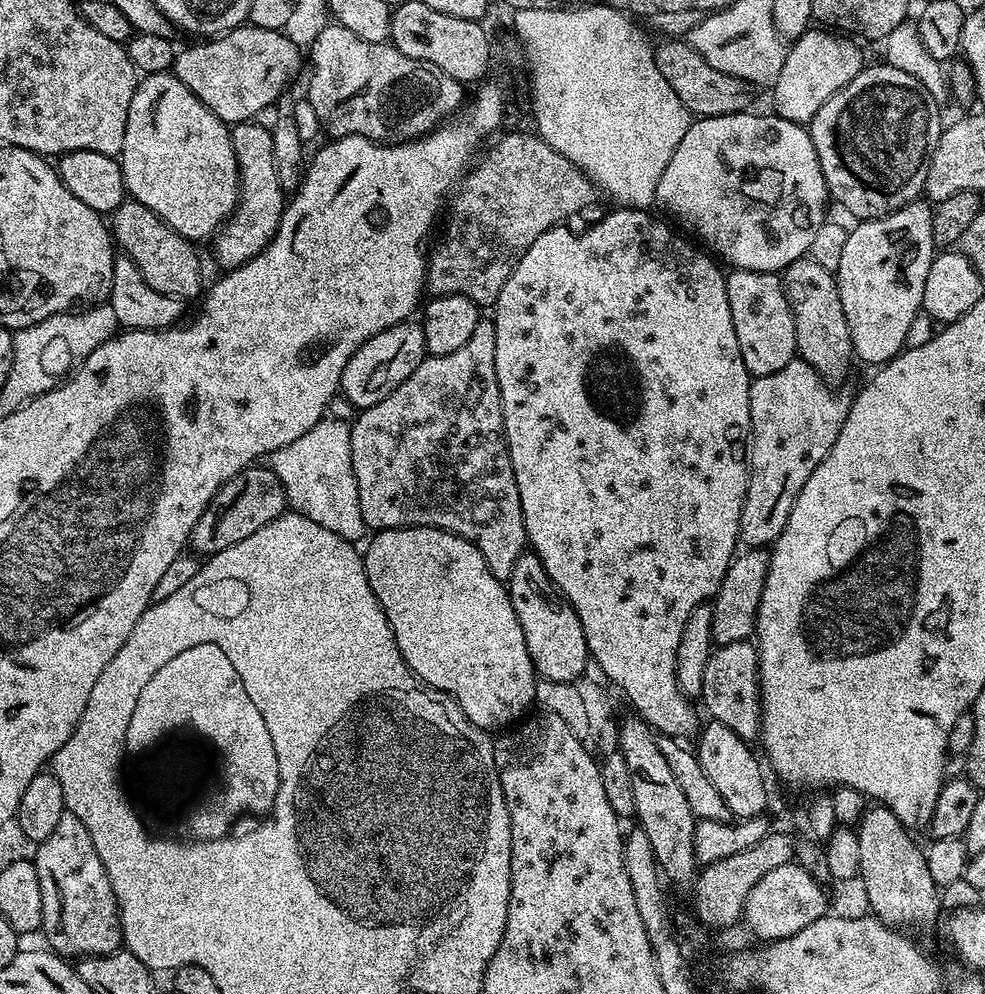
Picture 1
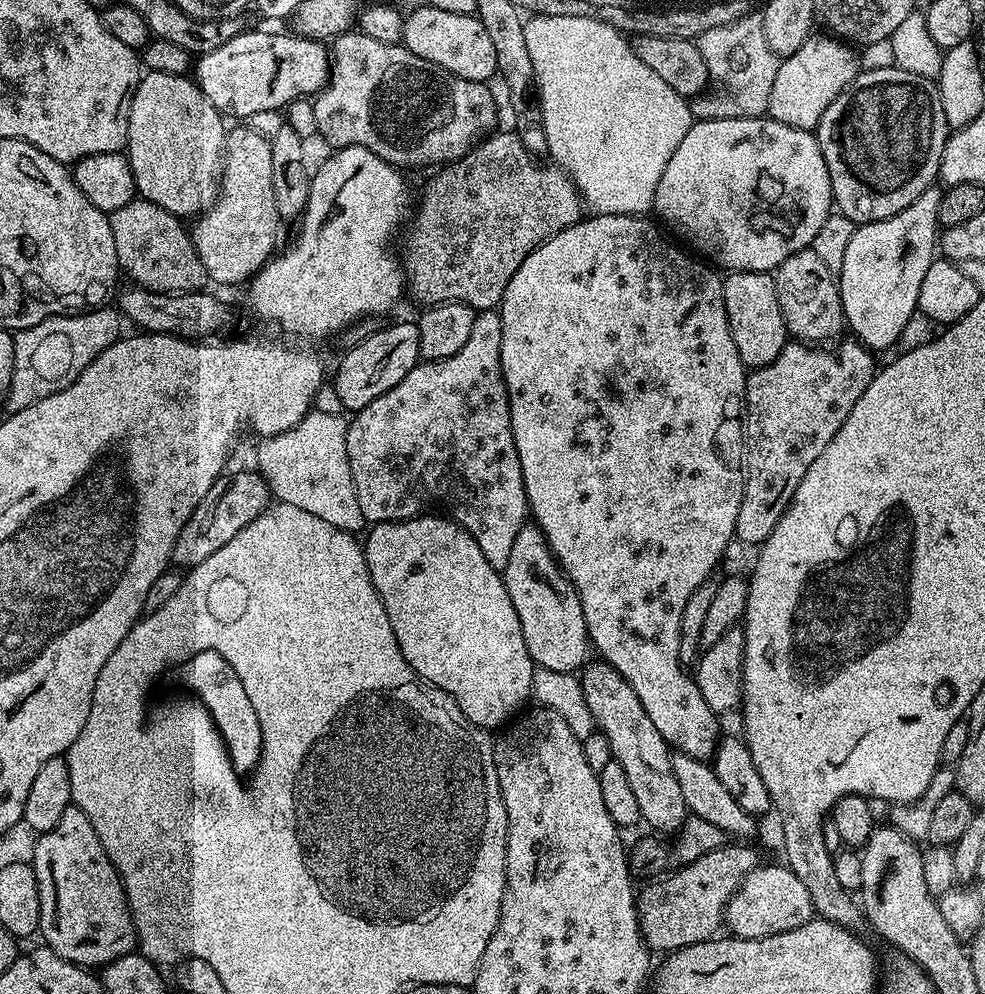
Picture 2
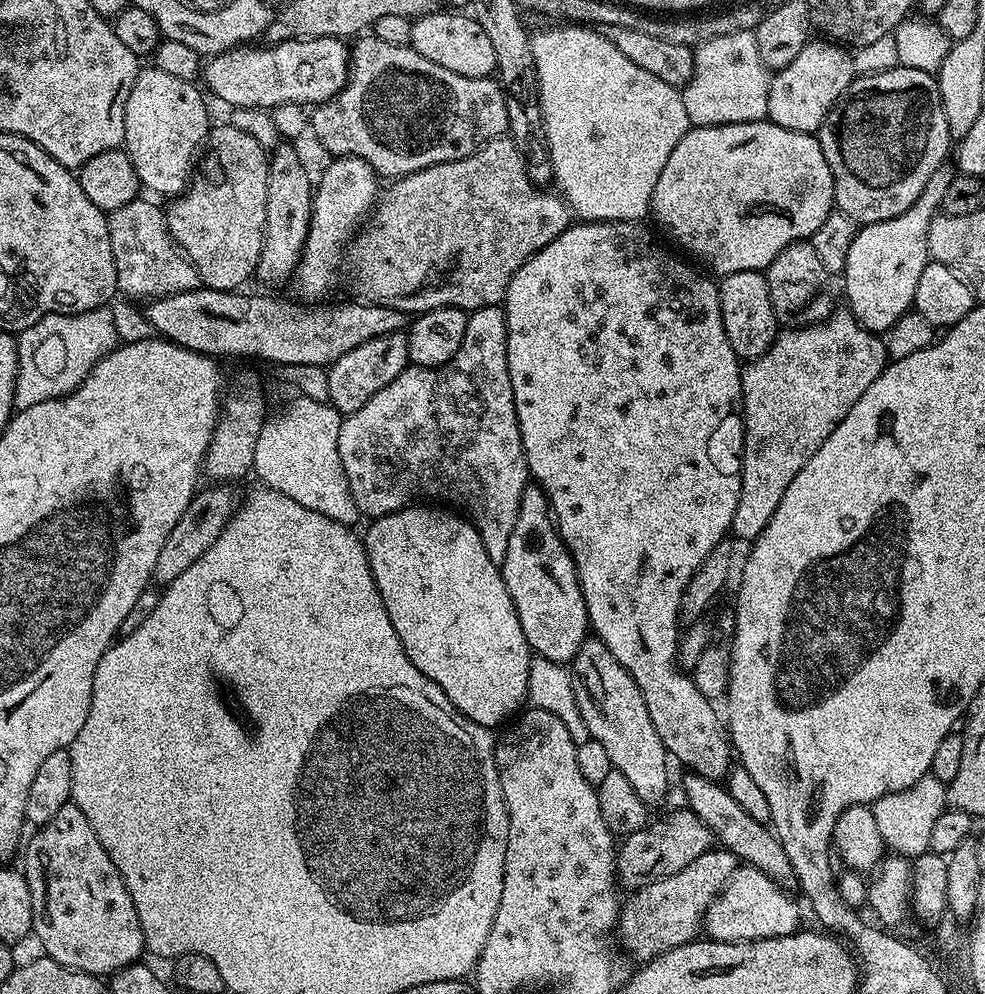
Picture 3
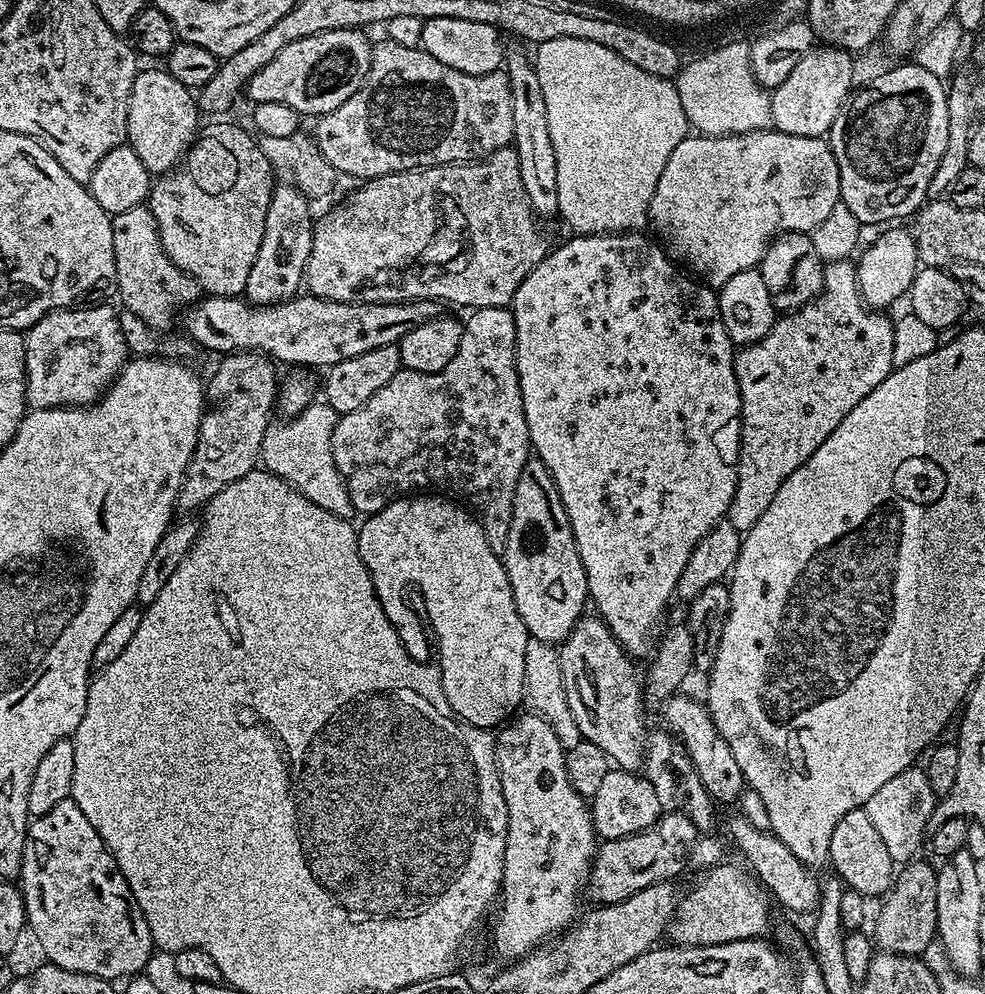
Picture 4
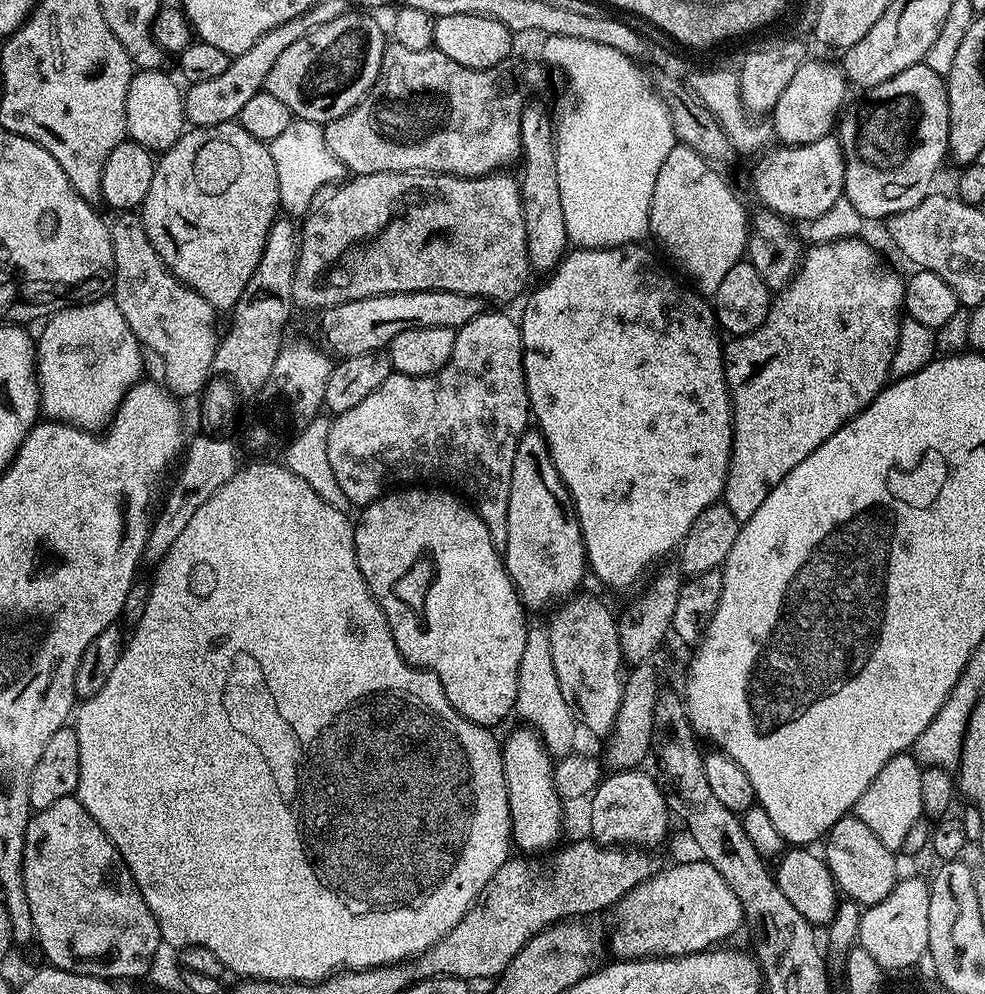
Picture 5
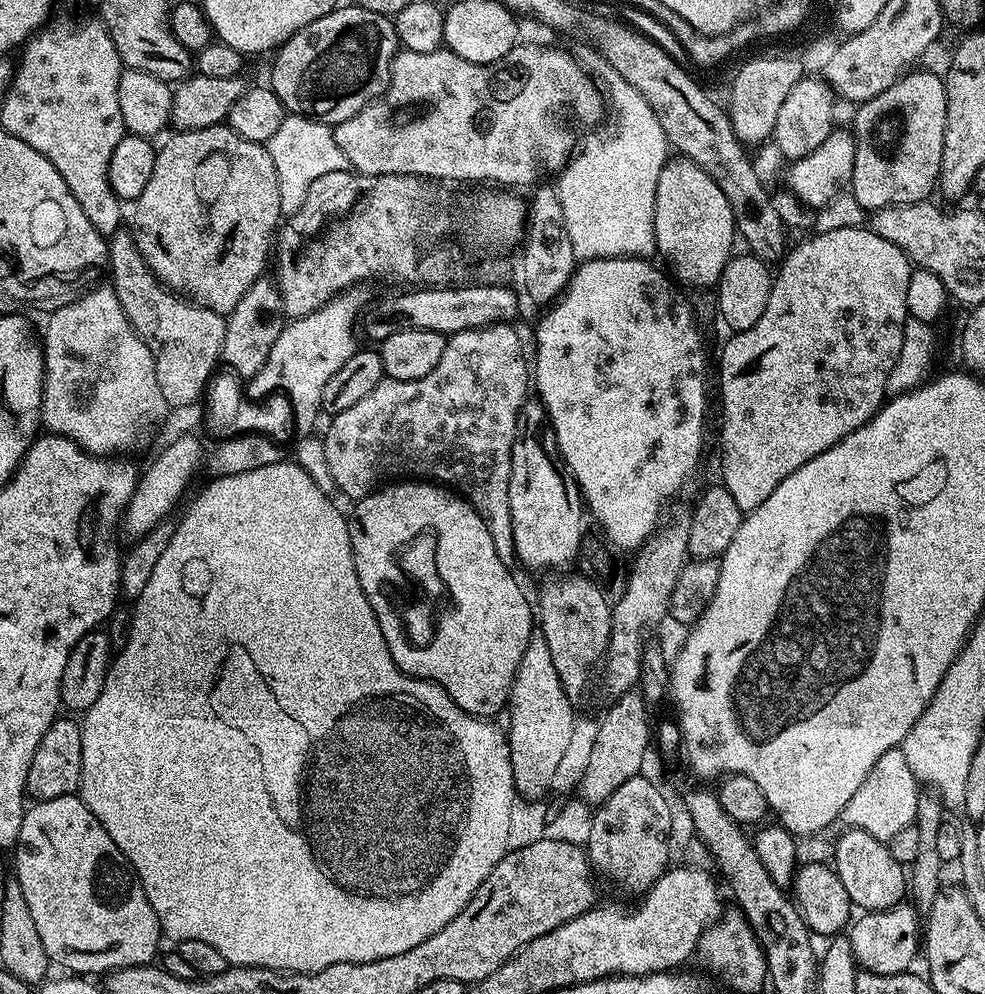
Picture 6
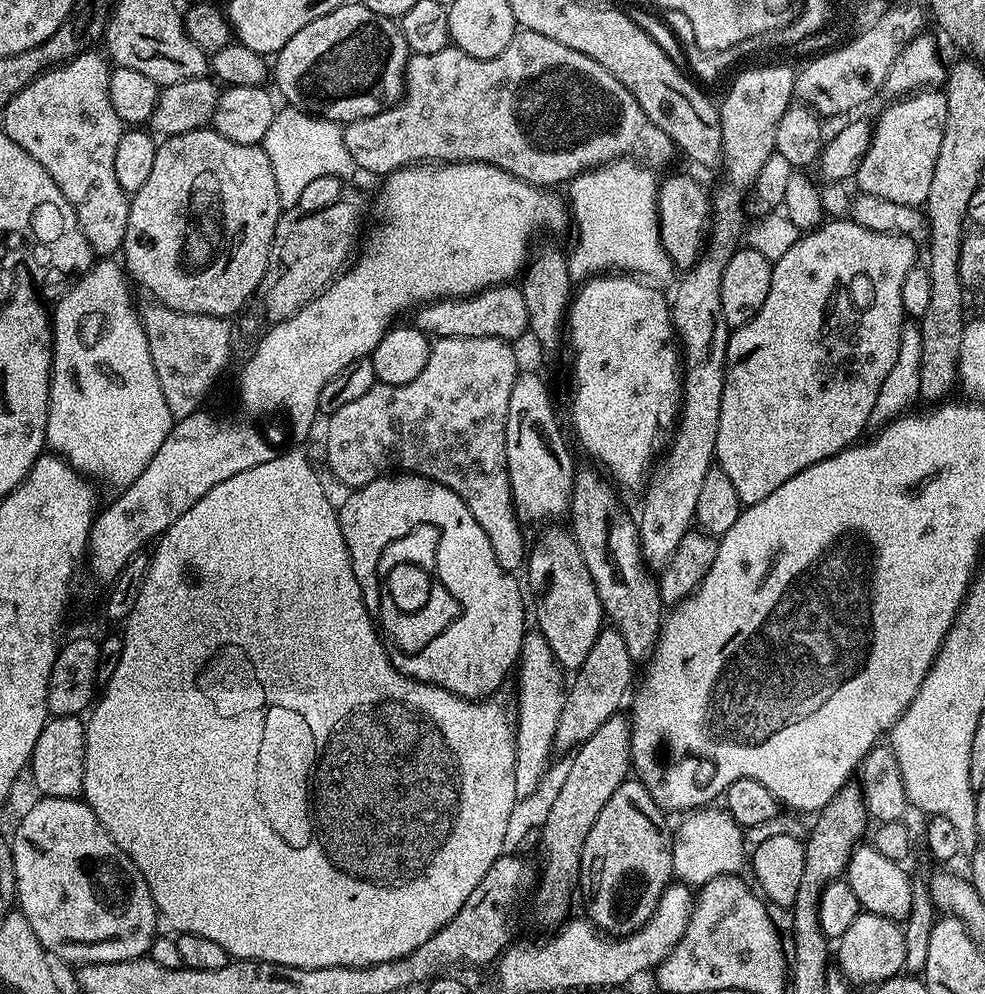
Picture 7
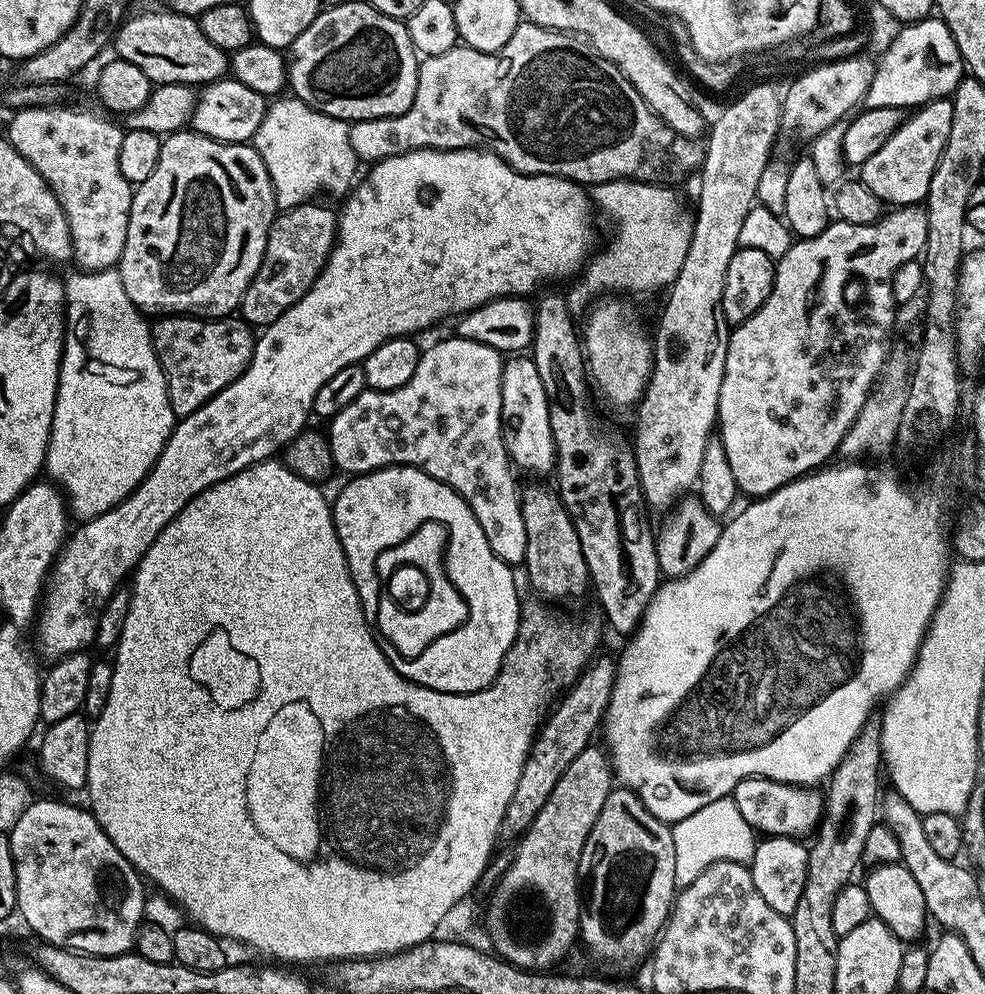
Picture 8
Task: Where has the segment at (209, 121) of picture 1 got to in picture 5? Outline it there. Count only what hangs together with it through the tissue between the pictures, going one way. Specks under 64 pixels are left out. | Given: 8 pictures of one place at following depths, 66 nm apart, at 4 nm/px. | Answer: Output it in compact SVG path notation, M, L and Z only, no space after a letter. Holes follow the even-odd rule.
M164 70L137 71L130 82L130 90L126 90L127 135L153 154L174 146L186 130L184 92L166 73Z

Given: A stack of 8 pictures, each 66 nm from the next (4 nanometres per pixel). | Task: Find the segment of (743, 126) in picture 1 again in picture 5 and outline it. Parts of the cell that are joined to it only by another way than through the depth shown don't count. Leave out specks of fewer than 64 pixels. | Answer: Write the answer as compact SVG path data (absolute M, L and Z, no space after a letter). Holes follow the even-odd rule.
M826 135L808 145L776 146L760 158L760 165L752 172L752 188L767 211L789 221L814 220L844 195L844 151L835 135ZM677 143L670 154L666 154L662 170L658 170L658 182L654 182L648 223L651 239L656 239L664 247L665 254L689 276L687 279L694 285L695 291L705 298L715 297L718 286L722 286L722 278L726 278L727 272L735 264L741 263L748 246L750 223L750 212L744 209L739 194L728 185L727 178L716 168L719 167L699 156L693 148Z

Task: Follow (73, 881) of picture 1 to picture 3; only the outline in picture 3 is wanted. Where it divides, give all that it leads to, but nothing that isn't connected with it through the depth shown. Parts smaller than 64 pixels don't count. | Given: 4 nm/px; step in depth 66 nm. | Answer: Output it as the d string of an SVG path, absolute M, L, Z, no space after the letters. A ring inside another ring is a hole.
M69 803L50 818L50 822L39 825L32 837L27 837L22 871L30 886L30 898L34 906L32 932L40 939L43 955L49 956L75 972L89 972L92 976L111 977L112 973L137 963L145 955L142 922L138 922L138 910L126 890L122 874L110 862L110 854L98 842L94 826L86 822L86 814L77 804Z

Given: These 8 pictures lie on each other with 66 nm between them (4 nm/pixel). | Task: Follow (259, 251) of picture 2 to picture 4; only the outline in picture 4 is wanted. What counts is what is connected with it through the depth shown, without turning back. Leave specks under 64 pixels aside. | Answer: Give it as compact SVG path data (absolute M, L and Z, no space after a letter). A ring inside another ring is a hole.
M212 124L197 135L171 172L161 175L152 185L146 201L154 214L158 234L170 262L198 282L201 293L209 296L239 297L246 286L250 266L258 258L266 226L266 210L274 187L274 169L259 143L236 124Z

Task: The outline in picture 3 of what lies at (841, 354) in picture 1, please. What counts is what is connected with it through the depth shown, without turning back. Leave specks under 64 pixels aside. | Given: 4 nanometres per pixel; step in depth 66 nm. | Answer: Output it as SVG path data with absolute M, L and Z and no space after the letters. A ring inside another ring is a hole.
M801 242L786 246L766 270L768 289L772 299L772 309L777 321L789 328L804 328L808 324L819 324L827 320L834 311L832 288L828 285L830 275L815 254L811 242Z

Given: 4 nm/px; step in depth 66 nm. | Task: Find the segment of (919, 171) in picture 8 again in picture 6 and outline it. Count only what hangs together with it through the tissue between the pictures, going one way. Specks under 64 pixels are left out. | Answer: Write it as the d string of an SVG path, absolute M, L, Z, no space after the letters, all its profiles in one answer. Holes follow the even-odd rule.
M909 71L886 90L882 90L882 94L865 100L857 107L856 117L850 125L856 137L850 191L865 210L927 200L937 187L942 162L942 142L946 134L946 90L939 75L916 71Z

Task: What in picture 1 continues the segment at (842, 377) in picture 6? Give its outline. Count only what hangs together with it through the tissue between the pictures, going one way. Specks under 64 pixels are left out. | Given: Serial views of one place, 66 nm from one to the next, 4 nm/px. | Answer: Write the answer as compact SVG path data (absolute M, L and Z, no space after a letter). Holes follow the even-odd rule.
M799 358L786 362L782 370L774 374L755 377L750 383L750 426L752 431L746 445L748 461L748 489L740 515L739 543L748 548L768 548L776 543L786 522L790 518L790 510L796 505L798 494L802 494L802 486L806 486L806 478L826 458L826 454L834 446L838 434L842 430L842 422L846 422L848 410L852 406L853 397L839 396L824 383L814 369L806 361Z

